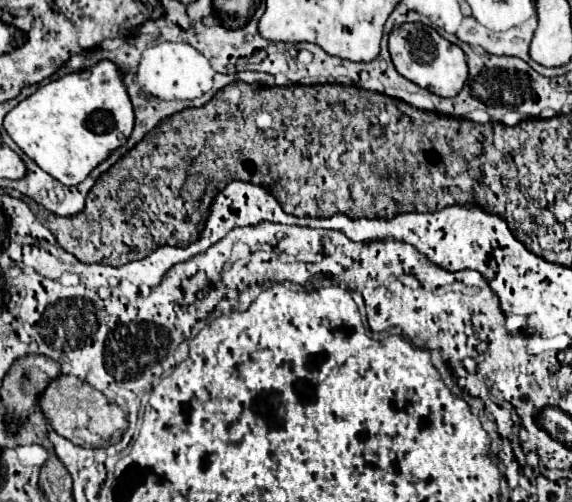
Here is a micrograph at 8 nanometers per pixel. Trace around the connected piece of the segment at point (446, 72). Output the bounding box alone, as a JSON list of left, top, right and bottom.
[388,22,468,98]

